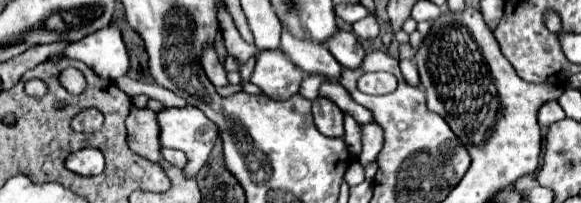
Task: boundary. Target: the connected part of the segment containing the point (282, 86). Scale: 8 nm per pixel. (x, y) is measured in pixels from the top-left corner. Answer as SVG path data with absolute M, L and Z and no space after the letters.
M282 49L260 51L256 59L258 61L250 81L256 83L264 95L272 99L288 99L296 95L300 81L304 79L304 71L292 67L292 61Z

